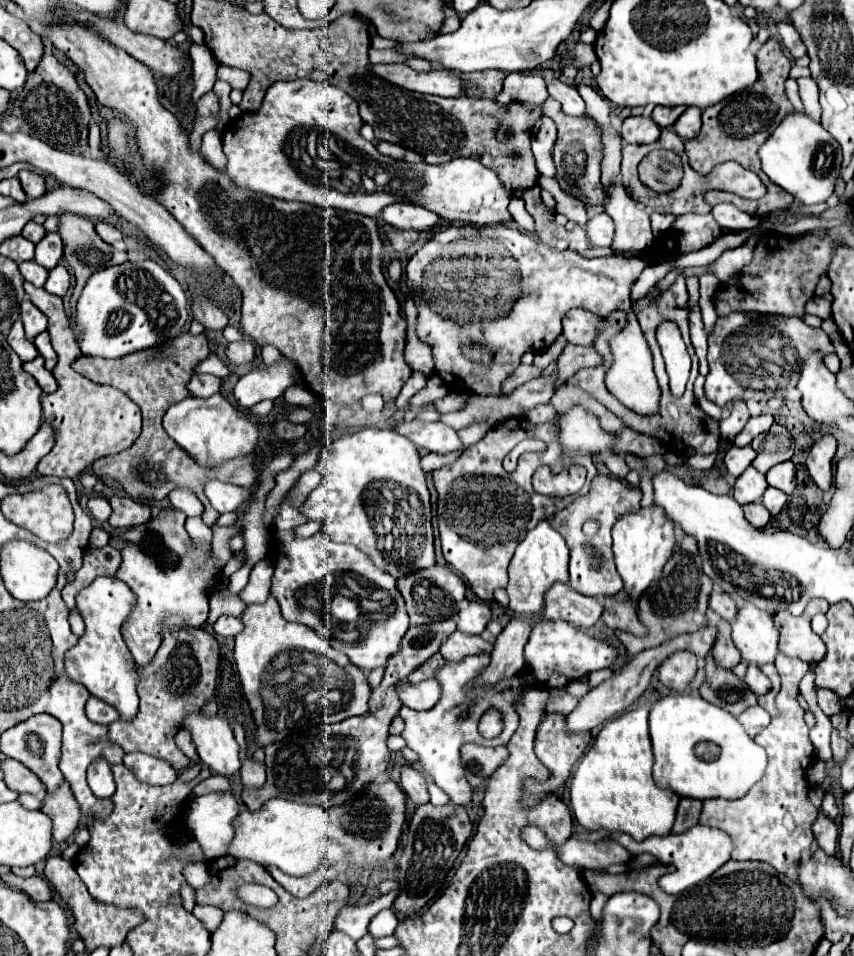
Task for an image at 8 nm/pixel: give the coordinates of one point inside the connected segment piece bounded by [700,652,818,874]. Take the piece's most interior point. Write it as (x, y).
(773, 822)

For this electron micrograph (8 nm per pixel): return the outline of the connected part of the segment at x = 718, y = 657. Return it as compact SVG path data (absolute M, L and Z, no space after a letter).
M718 620L716 628L718 628L718 638L712 648L712 656L720 668L732 670L740 662L740 654L730 638L730 624L726 620Z

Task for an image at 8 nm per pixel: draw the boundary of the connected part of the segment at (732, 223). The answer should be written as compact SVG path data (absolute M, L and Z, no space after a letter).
M720 203L720 206L714 206L714 216L718 220L718 224L722 228L730 228L734 232L742 232L742 230L750 230L754 226L760 224L760 220L750 218L746 212L740 212L734 204Z

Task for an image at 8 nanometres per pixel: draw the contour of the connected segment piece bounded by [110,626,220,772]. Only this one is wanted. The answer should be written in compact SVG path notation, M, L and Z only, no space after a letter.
M170 628L166 630L162 640L162 646L158 648L156 656L146 668L136 668L140 674L138 680L138 692L140 692L140 712L132 720L132 724L122 724L122 732L110 732L110 740L120 744L124 752L144 752L152 754L156 758L162 758L174 766L174 770L184 770L190 760L176 748L174 736L182 728L184 716L190 712L198 712L204 704L214 700L214 688L218 678L218 664L220 664L220 646L212 634L208 634L204 628Z

